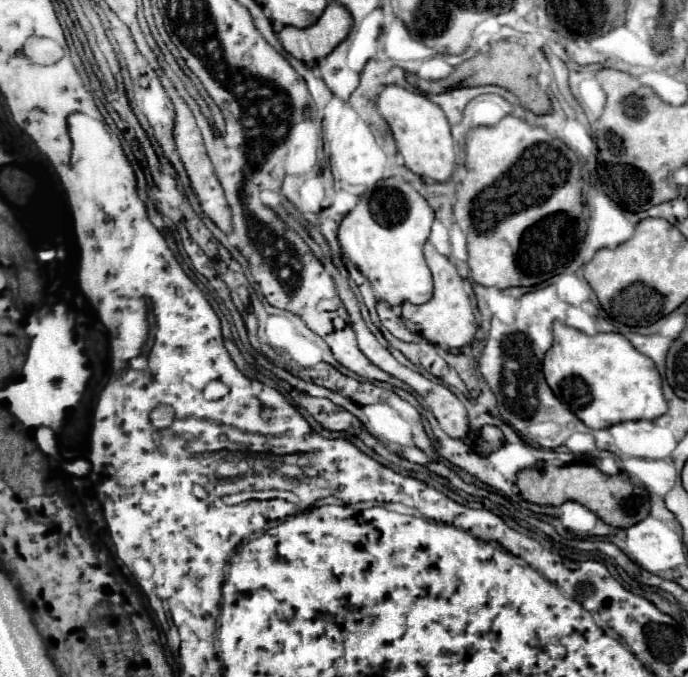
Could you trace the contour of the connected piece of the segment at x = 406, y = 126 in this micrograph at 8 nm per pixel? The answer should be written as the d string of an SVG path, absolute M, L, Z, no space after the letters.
M395 84L383 88L377 108L395 136L397 150L405 158L405 166L421 178L431 178L435 182L449 180L455 168L455 146L443 110L423 94L405 90Z

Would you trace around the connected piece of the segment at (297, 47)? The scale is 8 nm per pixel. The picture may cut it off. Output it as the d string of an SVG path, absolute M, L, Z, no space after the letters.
M331 2L313 26L283 26L277 36L291 56L309 64L331 54L333 48L347 38L351 24L351 12L345 6Z

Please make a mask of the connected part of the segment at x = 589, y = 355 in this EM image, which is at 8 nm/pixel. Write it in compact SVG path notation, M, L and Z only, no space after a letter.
M555 322L553 338L553 346L547 350L543 360L545 380L555 396L589 428L601 430L629 420L655 420L667 412L667 400L661 390L661 376L657 372L657 366L653 366L645 354L637 354L637 350L629 346L629 340L623 334L587 336L563 322Z

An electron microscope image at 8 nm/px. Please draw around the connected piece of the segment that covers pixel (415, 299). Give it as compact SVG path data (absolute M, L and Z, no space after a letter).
M387 178L375 184L373 190L367 190L359 204L343 218L339 226L339 242L347 258L365 274L375 290L377 300L387 302L389 306L397 306L403 302L411 304L425 304L433 296L433 280L429 274L429 266L423 258L423 244L429 238L431 224L435 220L433 210L429 208L427 200L407 182L401 178Z

